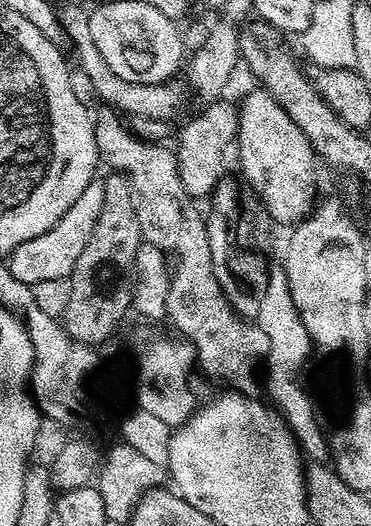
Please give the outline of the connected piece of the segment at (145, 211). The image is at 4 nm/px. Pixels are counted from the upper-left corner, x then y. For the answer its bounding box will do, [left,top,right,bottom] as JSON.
[93,106,271,398]

